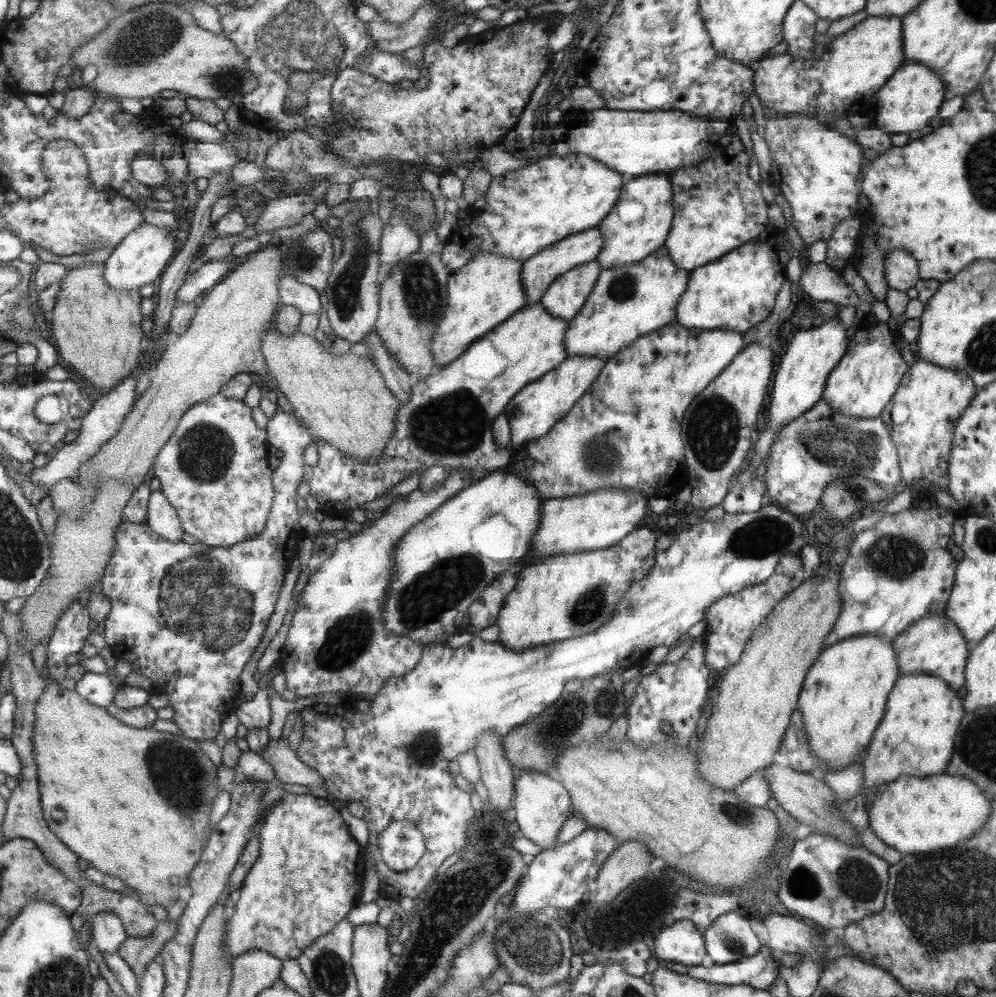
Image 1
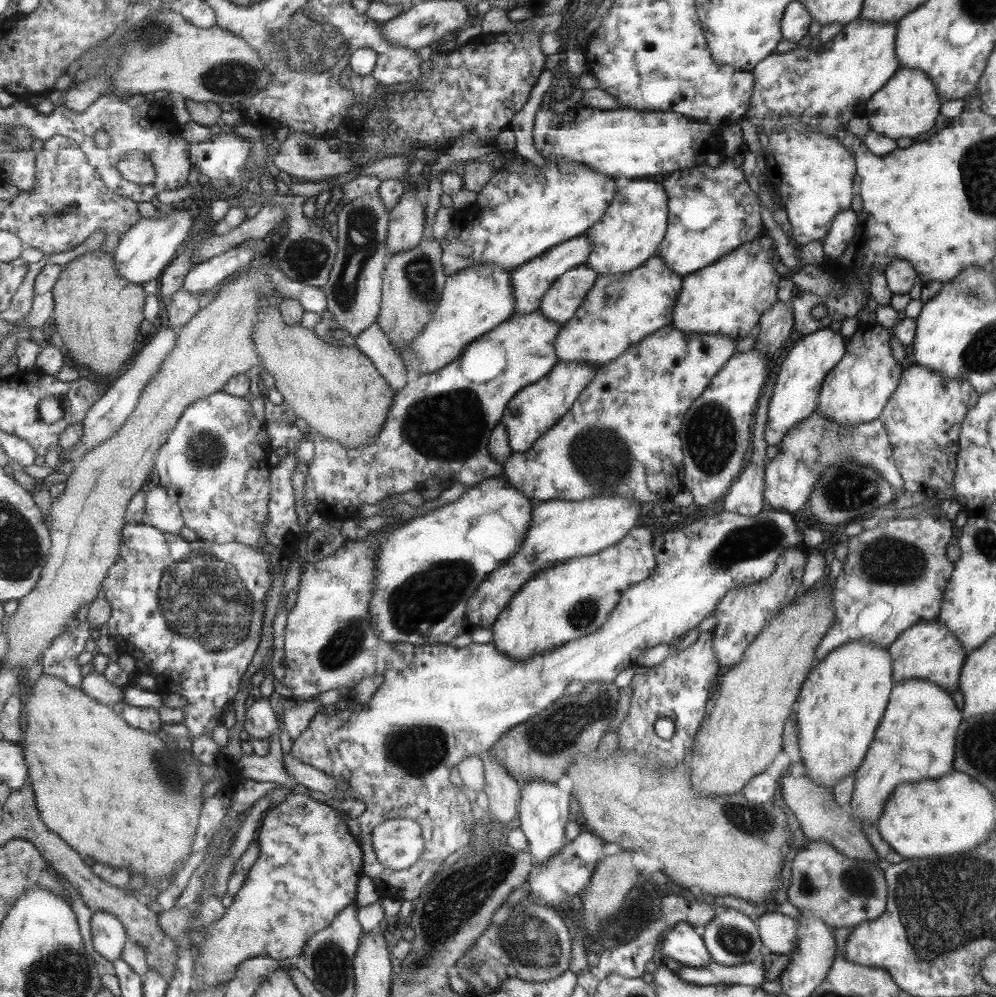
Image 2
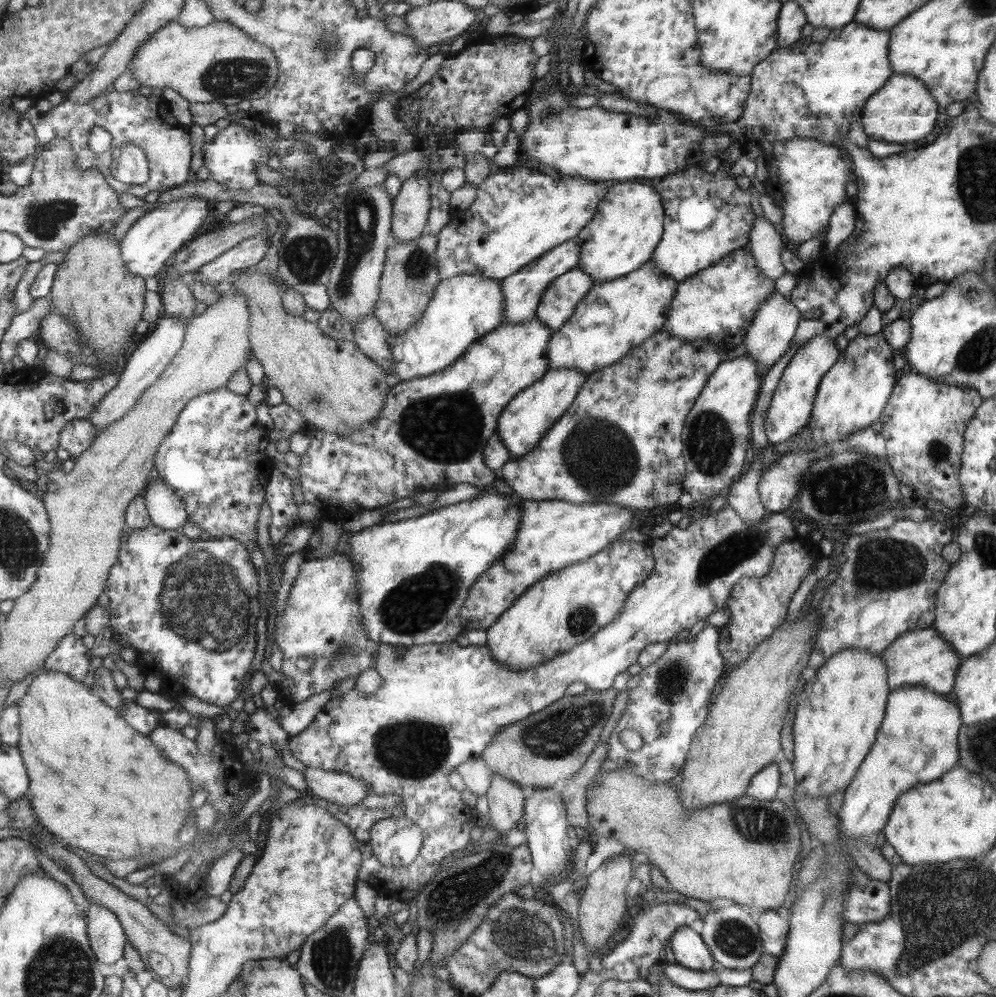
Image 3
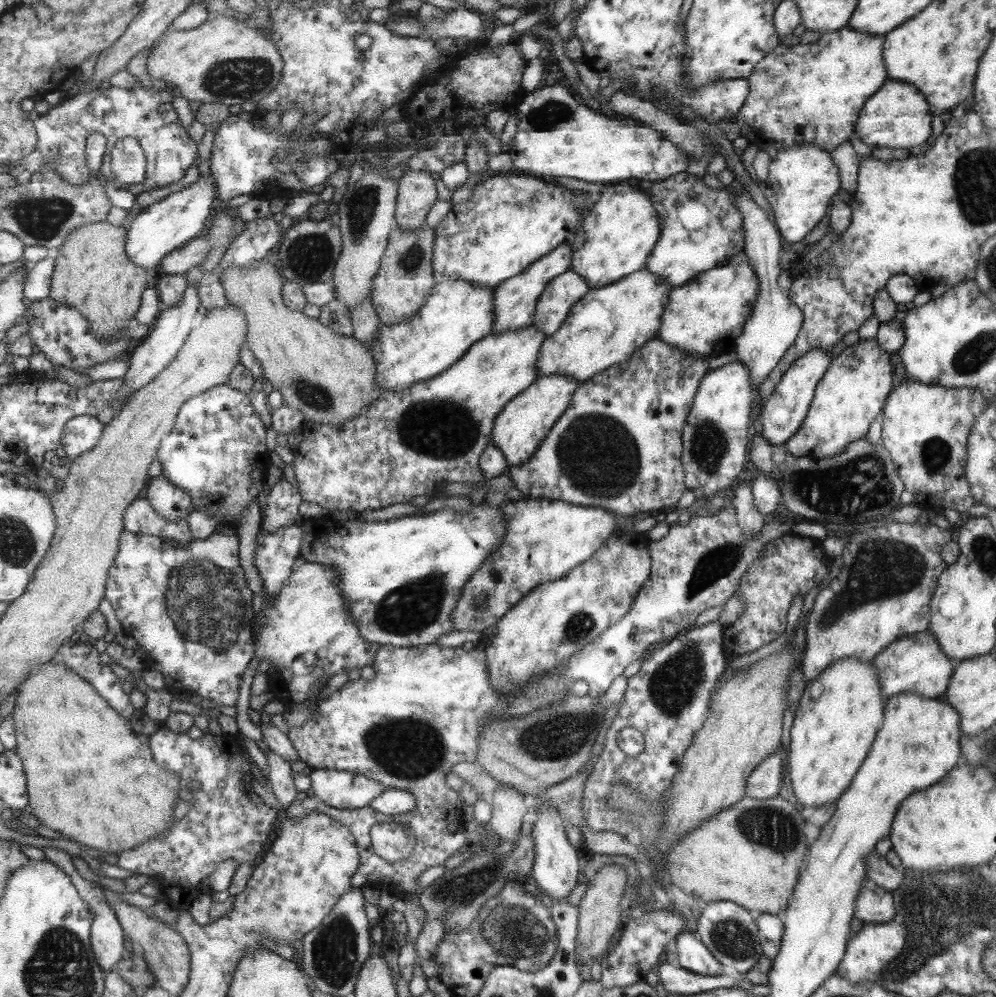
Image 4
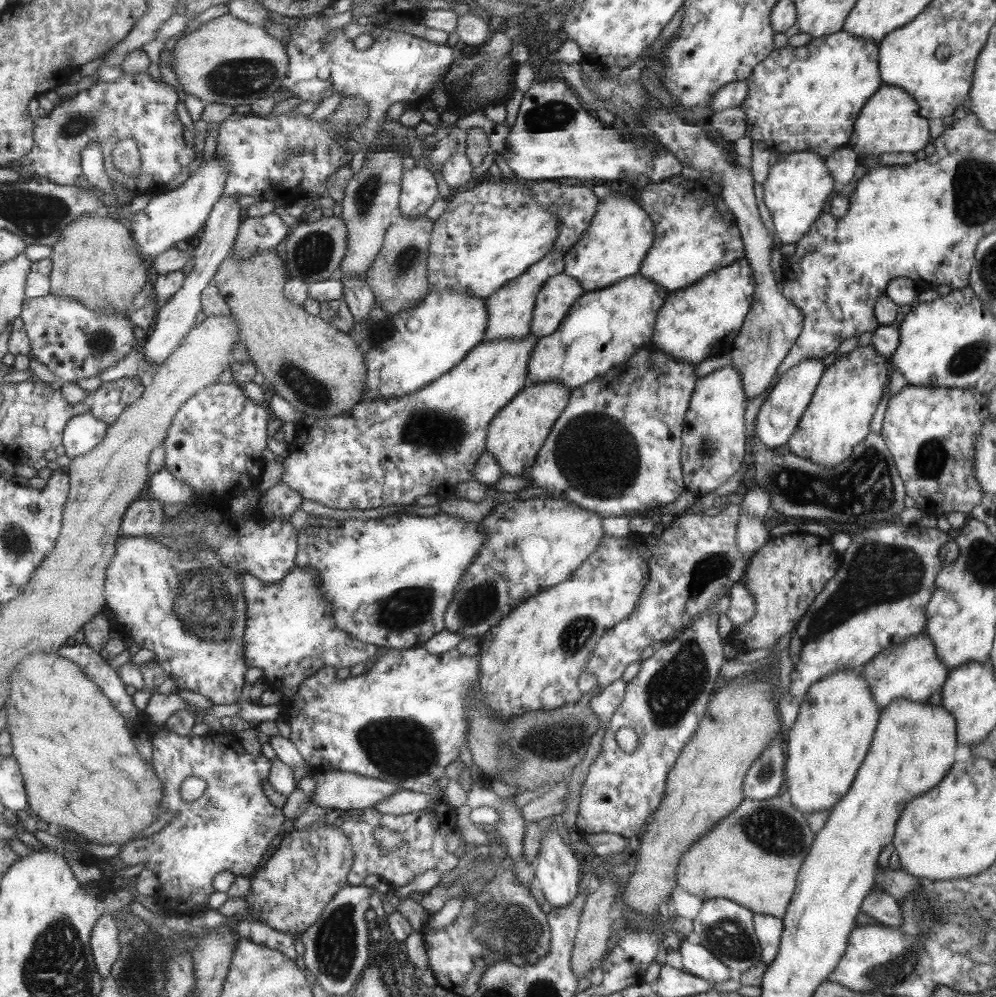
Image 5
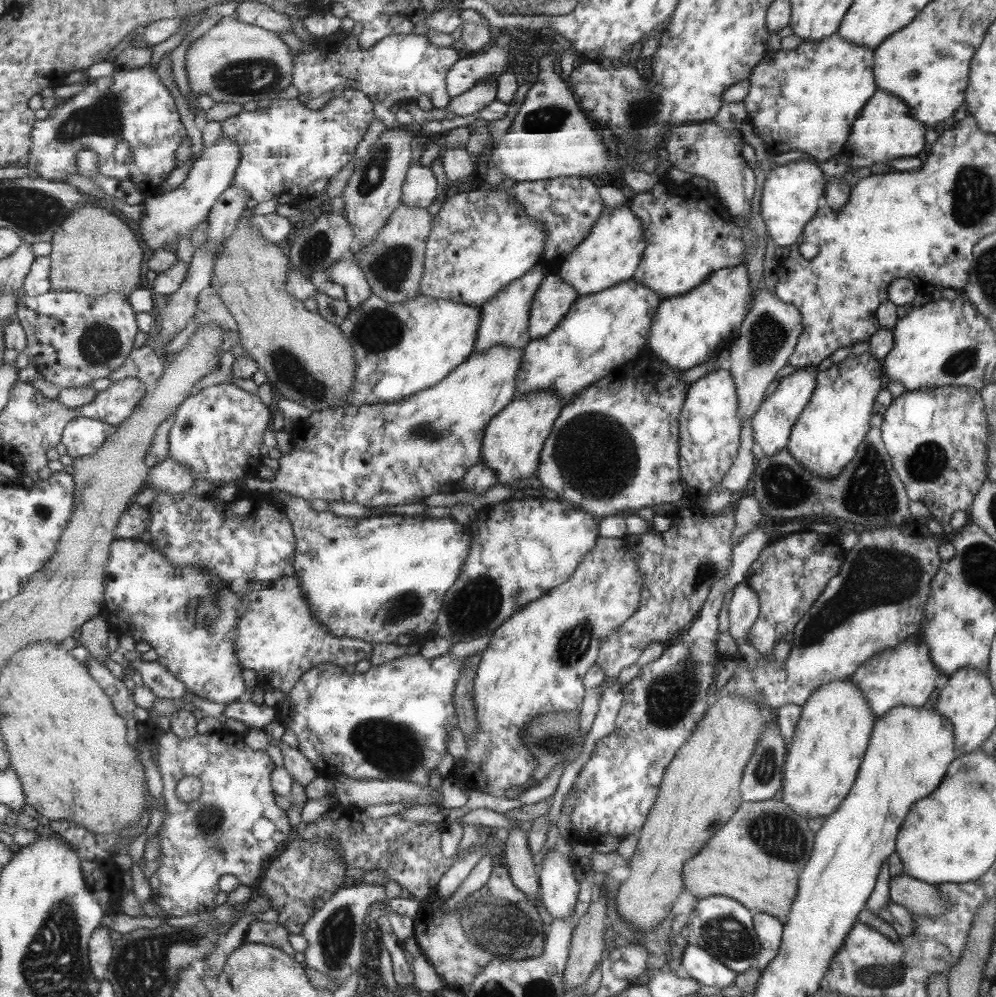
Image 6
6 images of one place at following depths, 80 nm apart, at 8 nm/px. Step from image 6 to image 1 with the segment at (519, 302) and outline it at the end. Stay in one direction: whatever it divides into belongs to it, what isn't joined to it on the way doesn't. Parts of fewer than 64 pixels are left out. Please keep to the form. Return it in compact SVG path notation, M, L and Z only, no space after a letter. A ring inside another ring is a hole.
M591 227L586 231L579 231L573 235L567 235L565 239L558 240L557 243L542 248L537 254L525 260L522 263L520 277L522 278L522 284L527 296L526 306L539 303L539 299L542 298L542 294L547 290L547 287L559 275L570 271L573 267L578 267L579 264L597 260L603 244L604 236L602 232L597 227Z

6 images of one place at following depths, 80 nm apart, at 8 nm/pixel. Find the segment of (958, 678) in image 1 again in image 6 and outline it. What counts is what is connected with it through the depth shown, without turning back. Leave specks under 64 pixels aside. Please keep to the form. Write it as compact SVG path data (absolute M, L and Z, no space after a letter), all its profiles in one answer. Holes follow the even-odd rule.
M915 634L867 659L853 675L849 676L849 680L866 697L871 712L878 718L899 705L925 706L925 702L929 702L927 696L933 692L933 688L937 688L935 684L937 676L939 669L930 659L930 649L920 639L919 634Z

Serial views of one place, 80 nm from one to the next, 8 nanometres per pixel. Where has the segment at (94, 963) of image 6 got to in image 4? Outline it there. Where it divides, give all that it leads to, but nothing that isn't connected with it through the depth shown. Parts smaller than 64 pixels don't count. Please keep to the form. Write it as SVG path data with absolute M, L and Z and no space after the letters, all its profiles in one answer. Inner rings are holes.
M46 845L40 847L40 849L44 853L46 860L53 862L53 864L61 868L61 870L71 878L71 882L73 882L73 885L77 888L81 900L85 901L89 906L89 909L94 912L94 923L92 924L92 948L94 949L94 954L96 955L99 965L102 966L104 972L109 972L111 966L121 963L121 960L123 960L126 955L126 933L124 932L123 925L119 922L116 911L107 902L105 893L102 891L103 886L81 878L72 864L70 856L64 851Z

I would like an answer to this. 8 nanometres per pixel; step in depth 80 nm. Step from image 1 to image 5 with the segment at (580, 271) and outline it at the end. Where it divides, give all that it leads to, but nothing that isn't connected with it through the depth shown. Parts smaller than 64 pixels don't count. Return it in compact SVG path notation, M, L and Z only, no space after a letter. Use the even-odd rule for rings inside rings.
M563 273L550 276L534 303L530 333L537 338L553 335L569 308L584 294L582 286Z

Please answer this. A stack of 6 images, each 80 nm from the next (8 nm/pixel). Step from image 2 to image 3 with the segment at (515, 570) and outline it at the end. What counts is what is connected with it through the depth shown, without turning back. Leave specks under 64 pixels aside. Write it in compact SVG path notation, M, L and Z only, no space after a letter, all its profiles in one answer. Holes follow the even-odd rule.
M520 501L519 527L514 546L503 552L502 558L481 575L462 608L462 627L467 630L487 630L531 584L552 572L597 555L604 547L631 526L630 508L603 501L571 504L569 501Z

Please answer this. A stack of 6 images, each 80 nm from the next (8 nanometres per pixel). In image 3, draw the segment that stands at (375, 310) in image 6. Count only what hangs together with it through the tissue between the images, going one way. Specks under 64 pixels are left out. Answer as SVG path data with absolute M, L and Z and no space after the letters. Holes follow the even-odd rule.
M467 273L443 279L424 317L407 332L390 338L394 356L394 366L387 370L390 384L395 386L406 380L434 375L457 363L471 343L499 327L503 318L500 280Z

